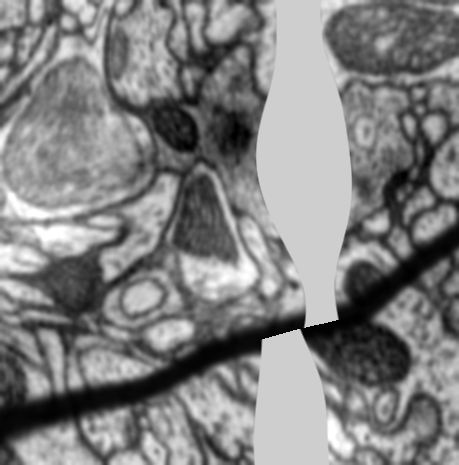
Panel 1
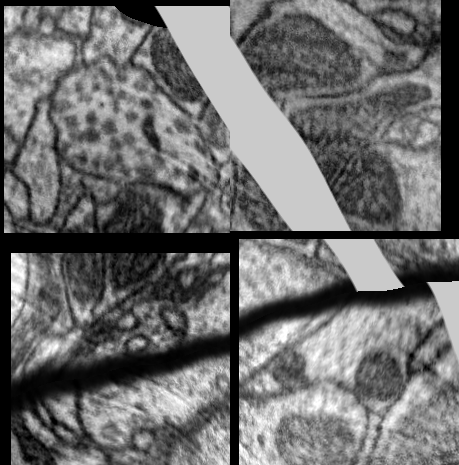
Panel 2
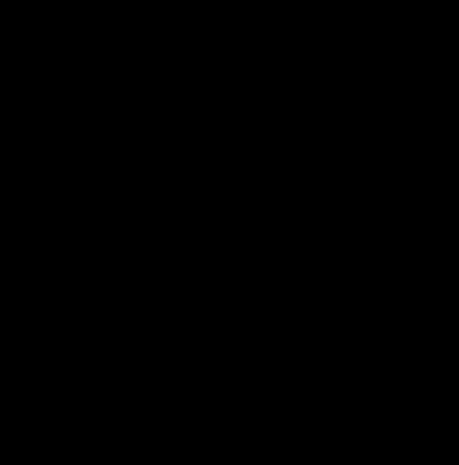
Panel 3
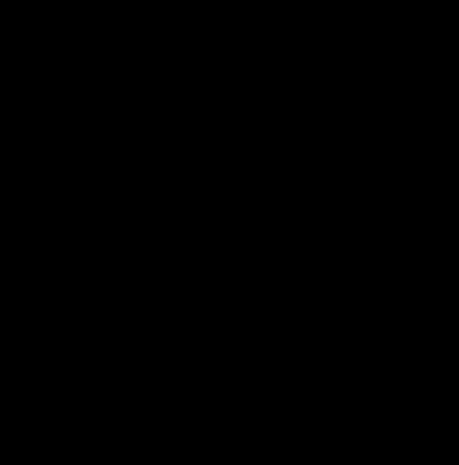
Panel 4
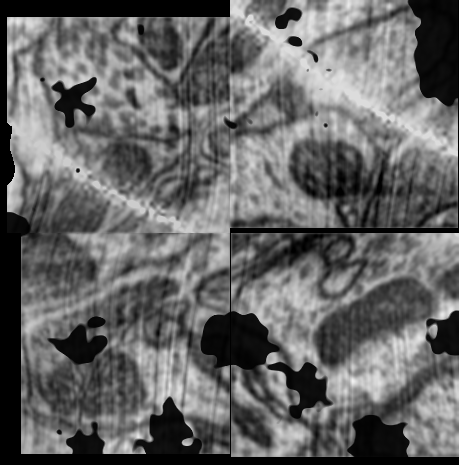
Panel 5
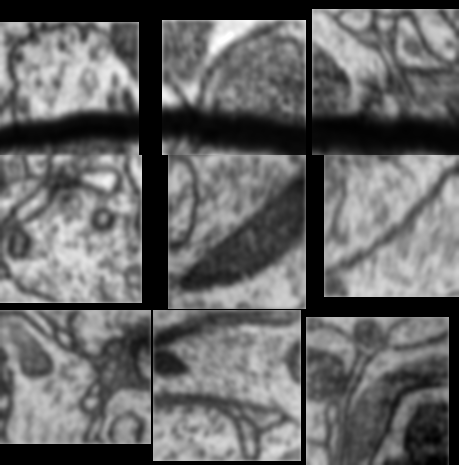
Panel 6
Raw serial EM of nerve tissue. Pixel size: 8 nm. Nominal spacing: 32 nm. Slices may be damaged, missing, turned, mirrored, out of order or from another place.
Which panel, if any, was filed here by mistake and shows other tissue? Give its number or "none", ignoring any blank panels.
1

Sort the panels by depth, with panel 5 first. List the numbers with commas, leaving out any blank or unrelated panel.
5, 2, 6

